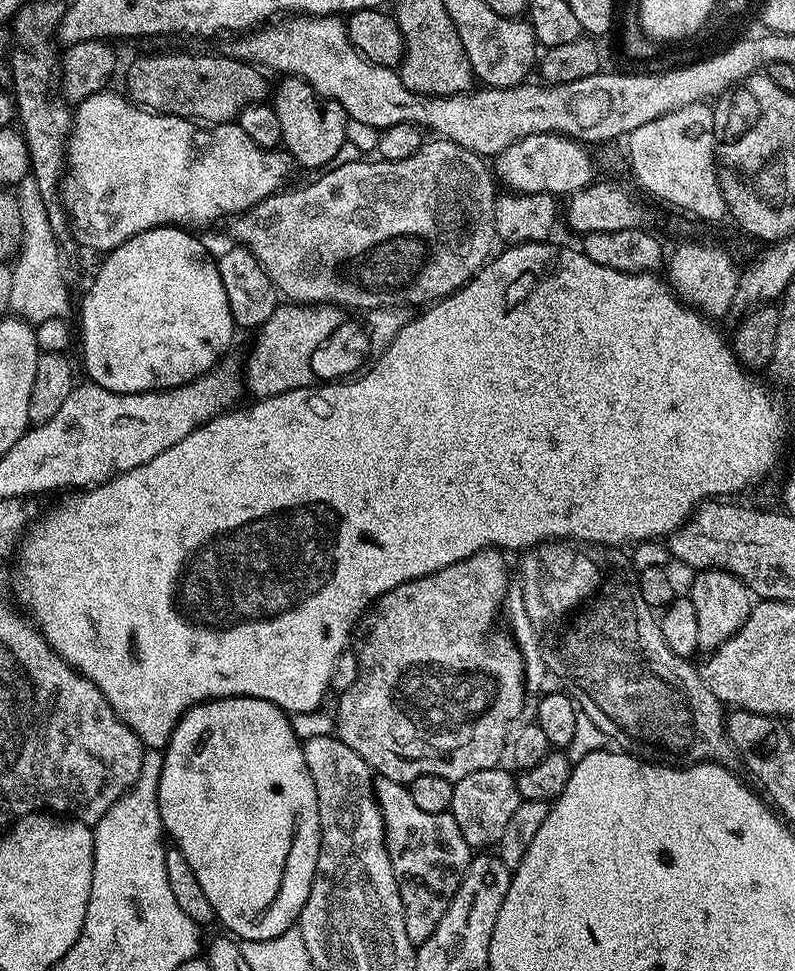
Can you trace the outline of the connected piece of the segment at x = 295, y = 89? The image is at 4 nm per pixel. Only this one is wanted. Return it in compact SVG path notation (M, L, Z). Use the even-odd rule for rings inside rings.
M284 76L281 81L274 107L278 114L278 126L282 126L280 138L283 147L299 167L301 164L304 168L320 170L331 165L337 159L335 156L343 150L344 139L348 136L350 121L347 114L338 102L324 99L305 80Z

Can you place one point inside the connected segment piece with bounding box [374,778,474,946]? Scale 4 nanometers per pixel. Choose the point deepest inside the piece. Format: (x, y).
(429, 857)

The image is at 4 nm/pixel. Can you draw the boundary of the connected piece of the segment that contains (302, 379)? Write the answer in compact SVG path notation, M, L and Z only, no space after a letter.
M277 303L274 314L255 333L256 341L248 352L248 361L242 364L242 384L252 398L277 396L290 390L309 387L304 373L308 359L331 338L343 322L345 309L335 304Z

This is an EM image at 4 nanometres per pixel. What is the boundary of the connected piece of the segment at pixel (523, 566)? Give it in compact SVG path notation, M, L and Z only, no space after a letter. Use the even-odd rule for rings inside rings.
M545 542L543 544L536 544L533 548L523 549L521 556L524 557L522 557L520 560L520 583L518 583L518 589L522 596L522 602L524 603L526 614L529 615L530 622L533 623L533 628L536 631L537 640L540 643L541 656L544 659L547 671L551 673L553 677L554 675L561 676L566 683L573 684L573 686L576 687L574 690L571 689L570 695L572 699L576 701L579 711L583 713L583 715L585 712L585 714L588 715L594 723L596 723L597 730L600 732L605 732L605 734L608 735L614 743L616 743L613 745L619 746L624 750L637 750L636 748L645 748L645 752L642 752L643 759L653 762L663 762L669 766L687 766L690 764L703 764L705 762L728 762L728 759L733 759L734 749L731 740L728 738L725 705L721 704L720 699L714 694L710 694L710 686L706 686L706 682L702 682L697 665L693 663L691 659L674 654L670 650L670 646L666 646L666 638L662 638L662 630L660 629L660 622L657 613L650 606L646 606L646 602L642 602L642 594L638 594L638 582L636 581L636 576L634 575L634 568L632 572L631 566L628 565L628 556L624 552L627 551L621 550L616 546L592 546L587 548L583 543L580 542Z

